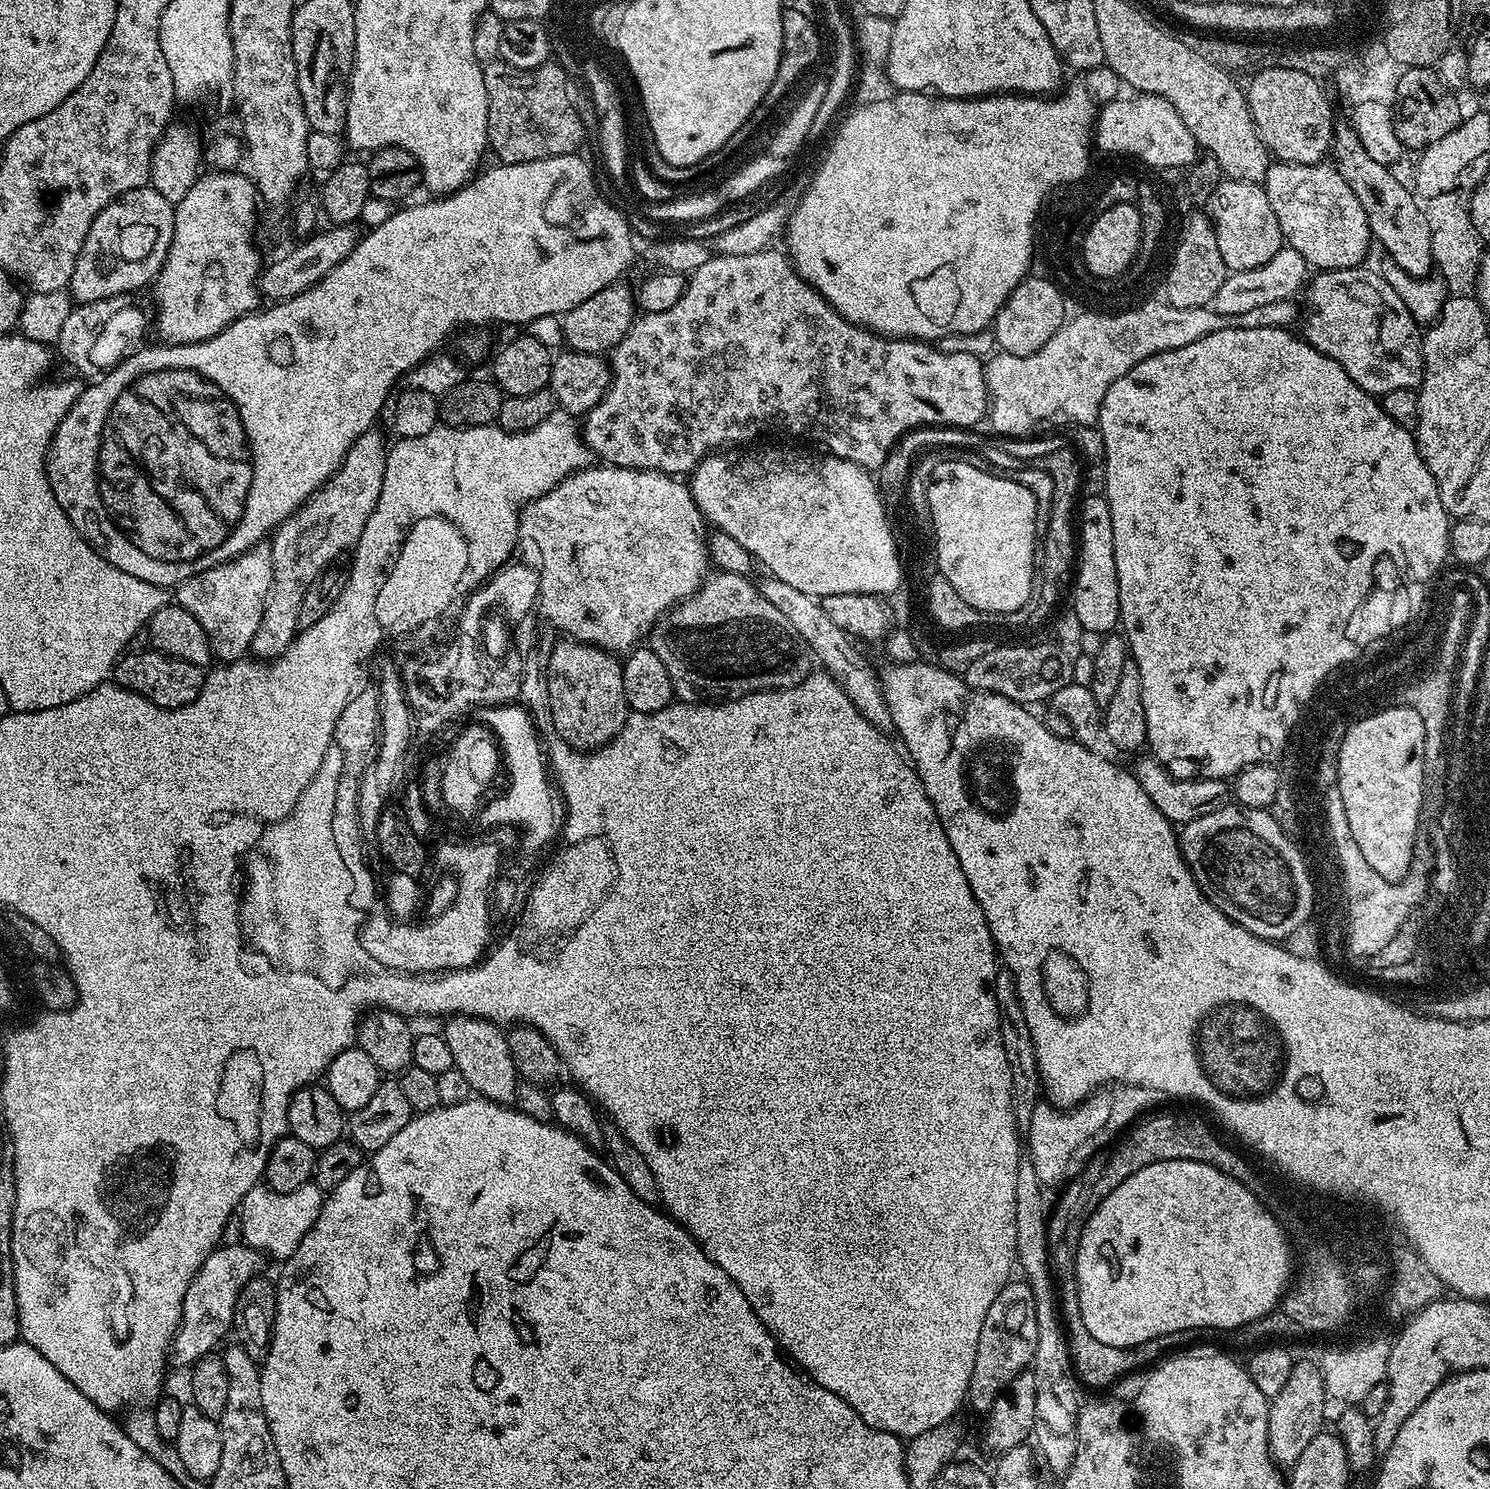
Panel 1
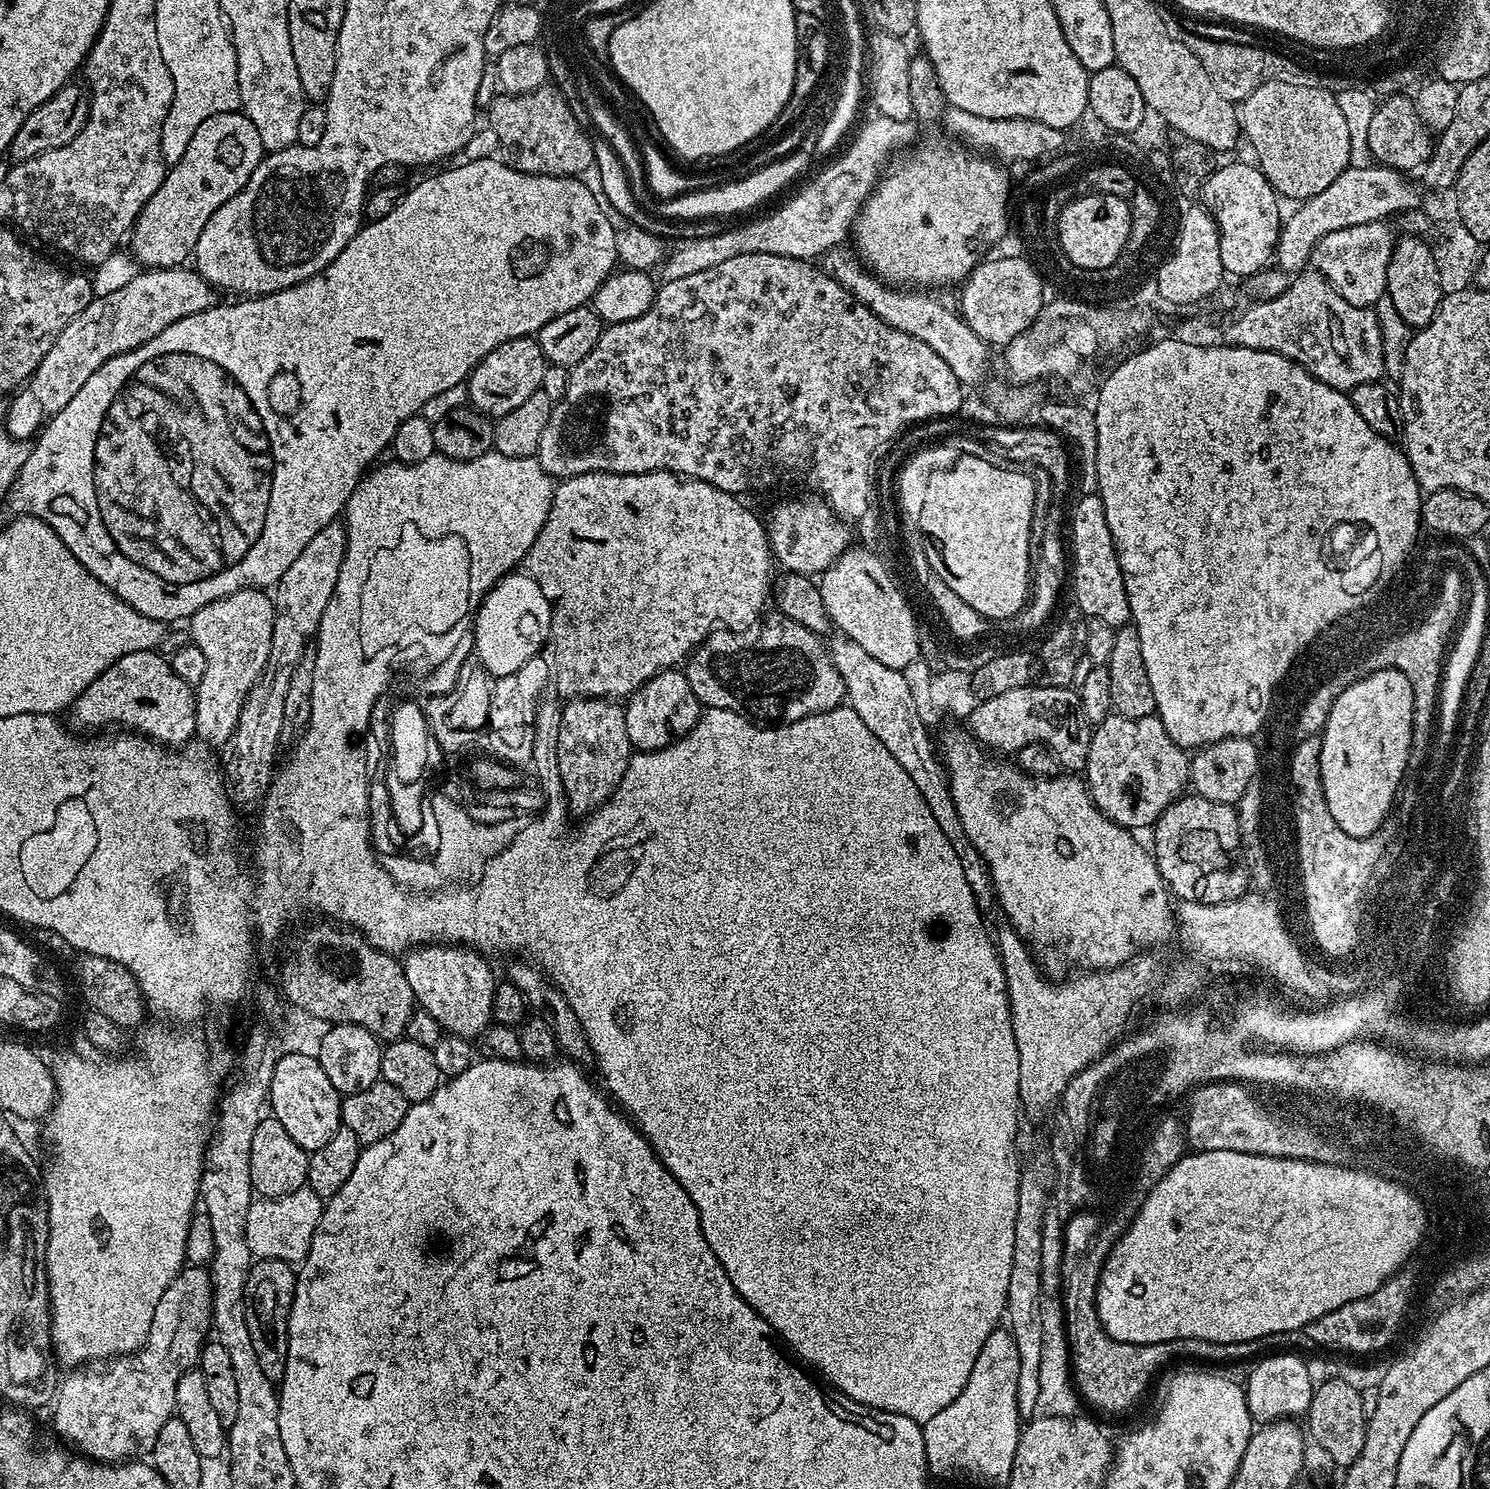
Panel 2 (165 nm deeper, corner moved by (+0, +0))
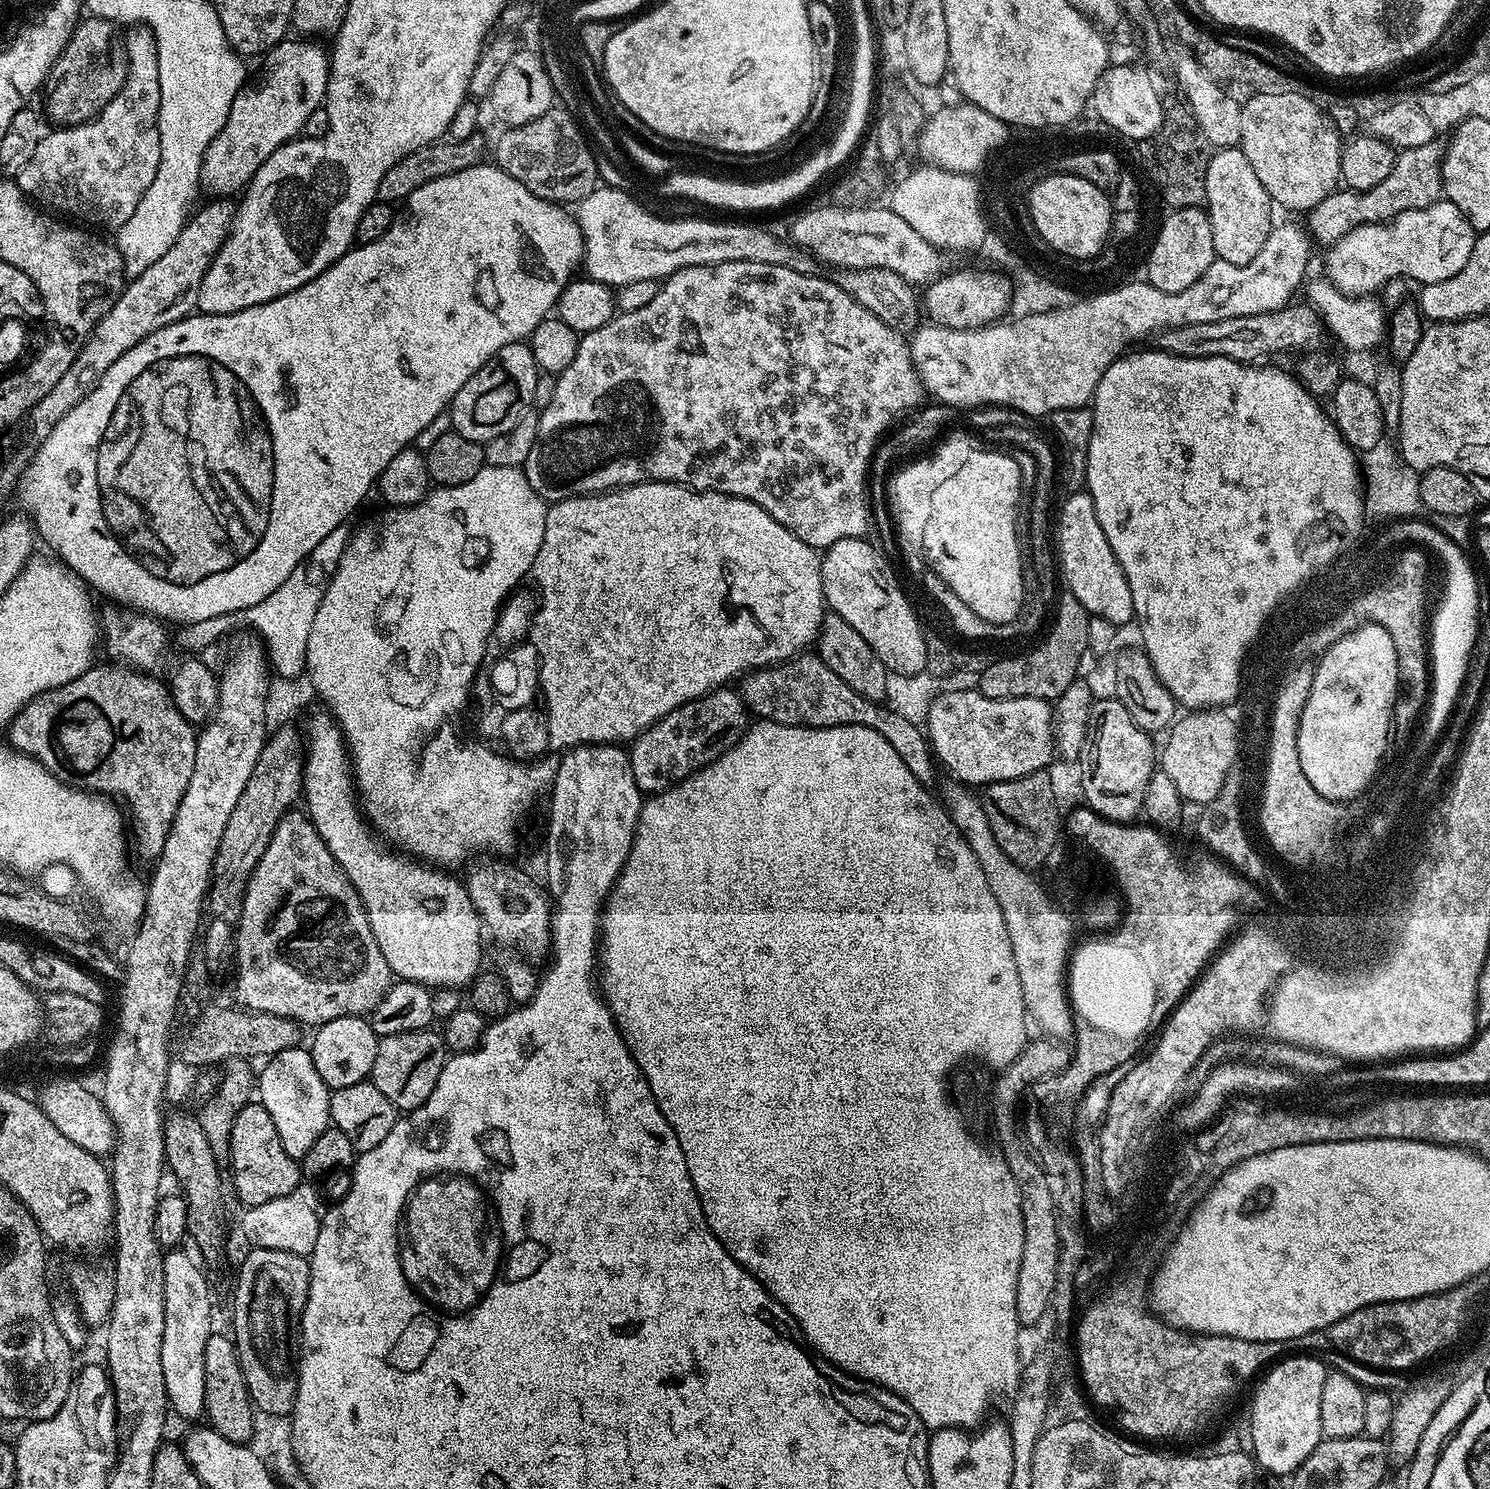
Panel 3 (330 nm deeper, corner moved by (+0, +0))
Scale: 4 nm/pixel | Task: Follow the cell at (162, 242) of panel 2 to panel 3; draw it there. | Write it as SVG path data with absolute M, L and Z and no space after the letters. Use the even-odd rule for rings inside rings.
M285 38L276 45L275 49L267 53L266 60L268 65L264 68L264 73L257 78L256 84L252 82L245 83L234 102L230 106L230 114L218 130L218 134L206 146L204 155L204 171L202 173L202 184L205 189L213 188L216 194L232 194L228 192L239 193L246 185L252 181L252 175L278 150L287 144L289 140L295 140L301 135L306 126L306 118L314 114L314 110L325 103L328 95L328 82L330 79L330 56L327 51L324 52L316 44L311 44L311 39L300 38L304 40L292 40Z

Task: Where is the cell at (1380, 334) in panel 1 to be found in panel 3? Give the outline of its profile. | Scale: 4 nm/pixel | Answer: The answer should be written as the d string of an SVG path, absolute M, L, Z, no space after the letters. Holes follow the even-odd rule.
M1305 303L1293 306L1285 306L1276 312L1266 314L1250 314L1246 318L1226 318L1222 322L1198 322L1194 326L1178 326L1177 328L1166 328L1162 332L1155 333L1155 347L1162 352L1169 352L1182 358L1230 358L1241 362L1260 362L1267 352L1288 352L1291 348L1304 348L1308 339L1318 328L1318 317L1311 307Z

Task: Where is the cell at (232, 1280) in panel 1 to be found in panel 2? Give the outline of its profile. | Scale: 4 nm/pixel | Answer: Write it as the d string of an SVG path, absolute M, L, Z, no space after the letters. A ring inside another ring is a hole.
M191 1266L180 1269L162 1292L150 1330L144 1342L132 1353L123 1353L103 1364L90 1362L73 1369L65 1381L59 1383L54 1398L54 1428L57 1434L78 1446L83 1455L98 1462L115 1463L136 1460L151 1455L155 1439L164 1422L175 1413L178 1379L192 1365L199 1361L200 1351L207 1341L206 1332L211 1329L212 1284L209 1271L203 1266Z

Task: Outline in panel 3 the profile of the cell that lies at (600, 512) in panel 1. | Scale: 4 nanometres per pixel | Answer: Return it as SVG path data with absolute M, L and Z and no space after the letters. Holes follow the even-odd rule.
M649 482L646 484L630 484L627 488L619 490L609 490L601 492L594 496L575 496L569 500L557 500L549 507L546 514L546 534L542 534L542 546L538 546L538 558L534 558L532 563L531 579L536 579L536 584L540 587L540 600L538 596L538 607L535 609L534 615L530 620L530 628L532 626L532 636L530 642L537 648L537 658L539 660L539 691L544 694L543 711L546 713L548 726L548 742L554 749L567 750L569 748L578 748L581 746L591 746L594 744L606 744L609 746L619 745L620 740L631 742L636 739L651 724L657 724L659 720L666 714L670 714L678 706L682 706L686 702L696 700L700 696L706 696L709 692L714 692L725 687L727 680L732 680L735 676L743 677L745 674L751 674L757 670L771 668L778 664L783 664L803 653L805 650L817 643L820 635L820 627L824 621L824 613L826 611L826 601L824 598L824 587L822 586L822 574L820 573L821 557L818 555L817 549L812 548L806 542L802 542L802 538L798 538L790 530L786 530L786 526L782 526L778 522L774 522L774 518L770 518L770 514L766 514L766 510L762 510L762 506L758 506L749 500L743 500L737 496L727 496L721 492L697 492L690 488L685 488L683 484L666 484L663 482Z

